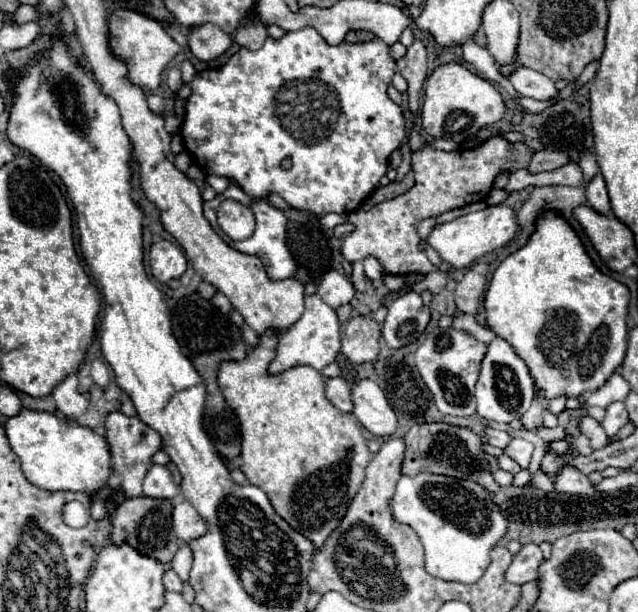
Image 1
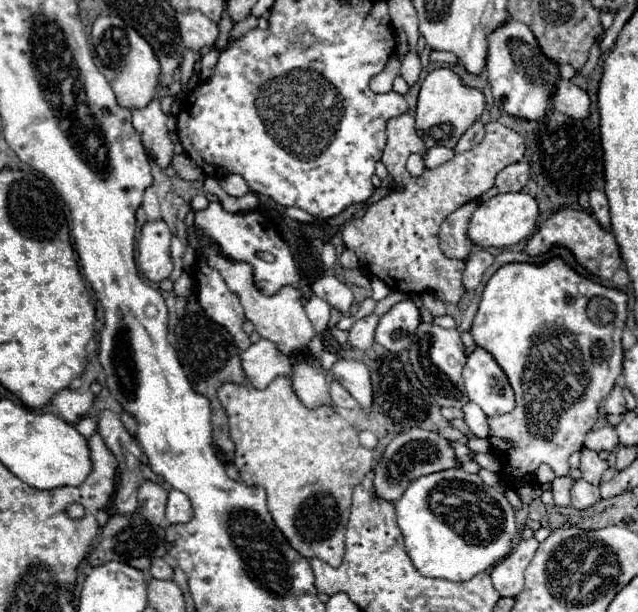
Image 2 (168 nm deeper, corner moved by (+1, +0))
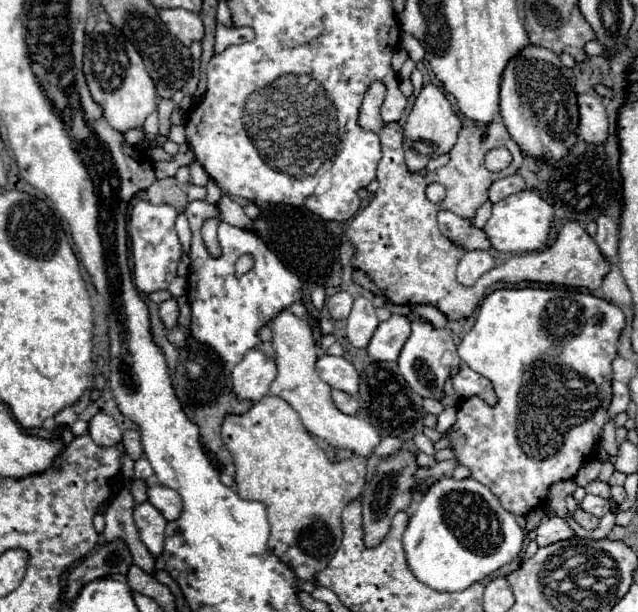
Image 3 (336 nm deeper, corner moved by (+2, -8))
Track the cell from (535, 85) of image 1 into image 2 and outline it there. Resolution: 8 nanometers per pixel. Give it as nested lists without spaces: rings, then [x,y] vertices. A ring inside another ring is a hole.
[[[557,80],[555,92],[549,98],[553,110],[567,114],[571,118],[585,118],[589,116],[589,96],[579,86],[571,84],[569,80]]]

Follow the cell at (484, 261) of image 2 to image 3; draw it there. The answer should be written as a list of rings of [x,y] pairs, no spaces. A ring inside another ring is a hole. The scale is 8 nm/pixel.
[[[488,250],[466,252],[458,264],[458,270],[456,270],[458,282],[464,286],[472,286],[482,274],[486,274],[494,266],[496,266],[496,262]]]

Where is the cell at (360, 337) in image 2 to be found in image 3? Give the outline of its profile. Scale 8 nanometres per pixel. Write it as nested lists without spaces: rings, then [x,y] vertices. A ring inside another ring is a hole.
[[[364,296],[356,298],[352,312],[346,320],[346,338],[350,340],[350,344],[356,348],[366,348],[376,326],[378,326],[378,318],[372,302]]]

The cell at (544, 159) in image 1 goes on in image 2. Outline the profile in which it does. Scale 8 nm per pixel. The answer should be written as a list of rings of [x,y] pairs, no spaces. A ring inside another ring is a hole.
[[[517,162],[497,174],[499,192],[521,192],[529,182],[529,162]]]

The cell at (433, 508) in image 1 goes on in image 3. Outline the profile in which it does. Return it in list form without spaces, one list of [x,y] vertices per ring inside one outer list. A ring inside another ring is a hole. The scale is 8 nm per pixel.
[[[450,476],[440,478],[428,492],[420,496],[416,510],[410,516],[410,524],[402,538],[404,552],[412,574],[436,592],[460,592],[470,584],[480,582],[500,566],[512,562],[524,546],[524,532],[516,518],[502,508],[500,500],[476,480],[454,480]]]

